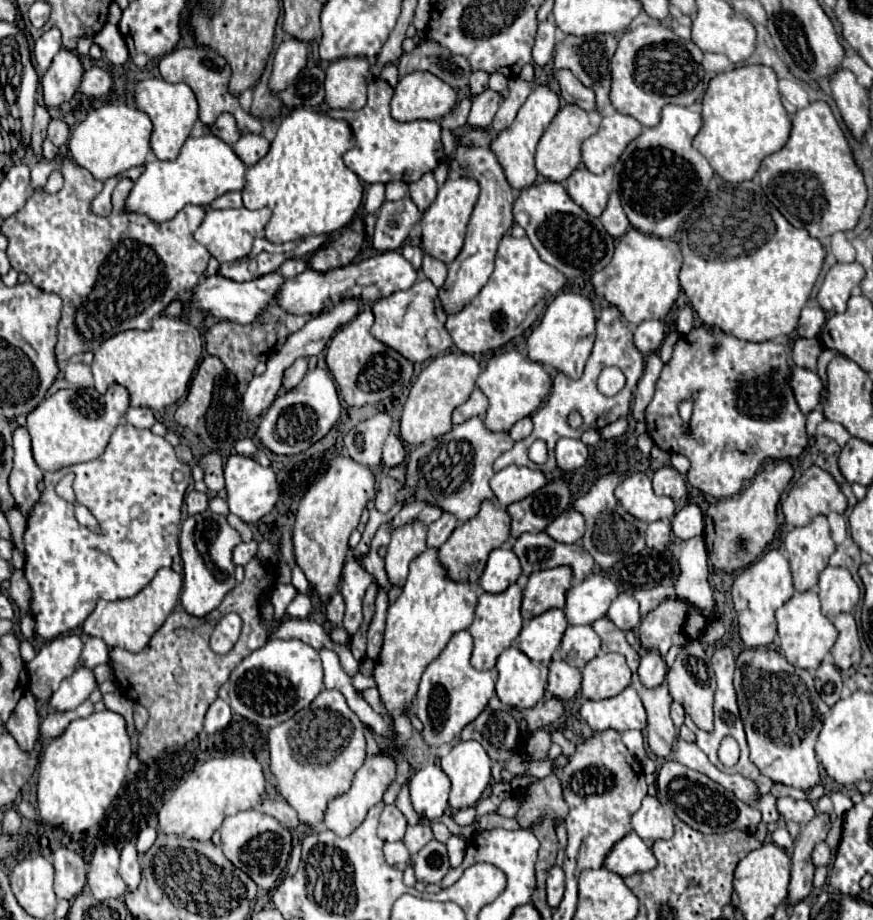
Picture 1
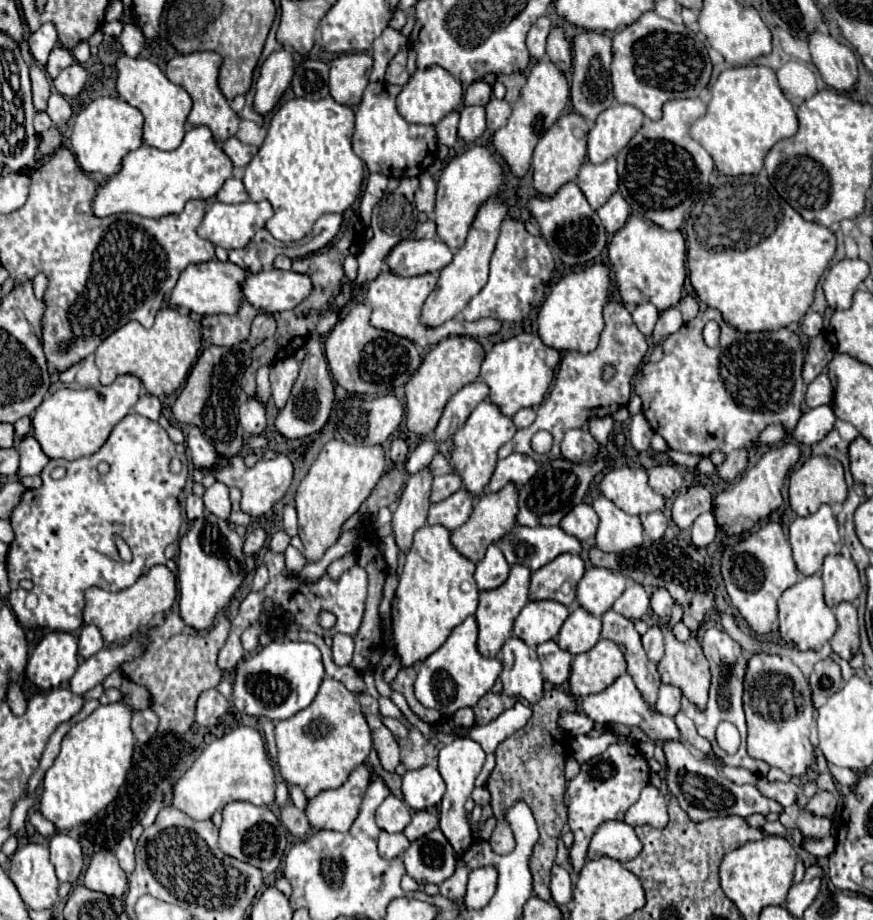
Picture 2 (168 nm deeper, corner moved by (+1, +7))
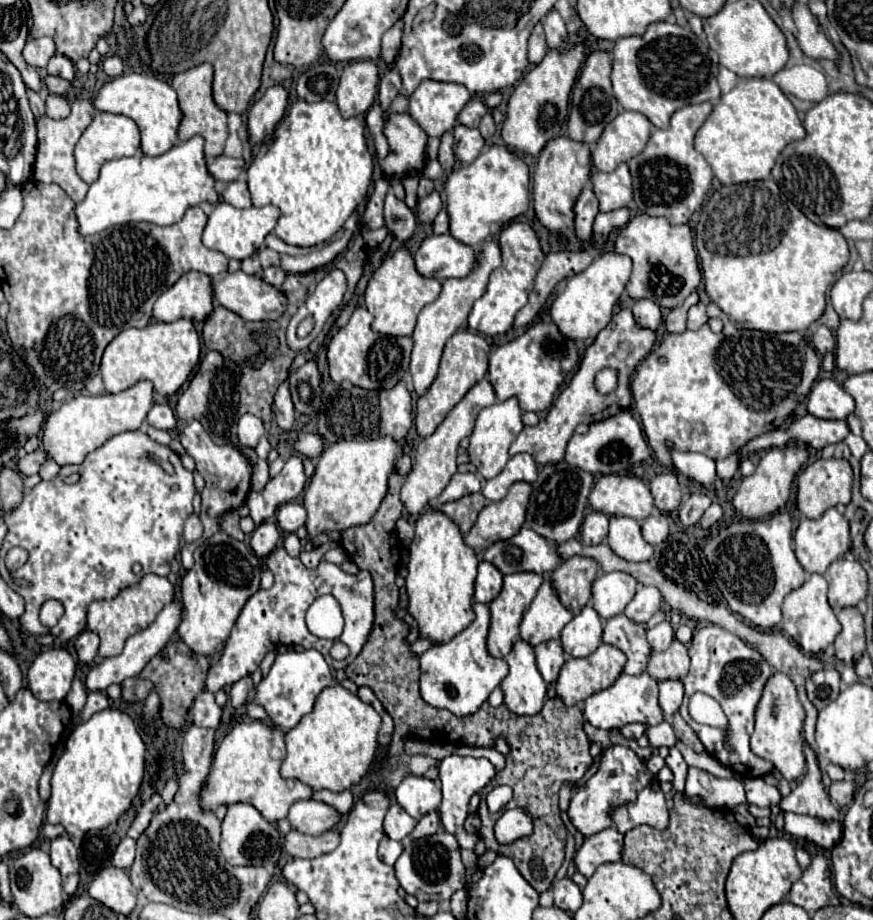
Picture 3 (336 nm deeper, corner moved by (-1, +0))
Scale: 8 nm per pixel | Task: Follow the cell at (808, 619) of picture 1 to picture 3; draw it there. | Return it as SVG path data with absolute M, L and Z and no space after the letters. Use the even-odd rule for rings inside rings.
M812 573L802 587L794 589L784 599L784 605L782 605L782 623L780 623L782 631L786 631L800 645L800 649L810 655L822 653L828 645L832 645L832 641L840 633L840 623L838 623L832 607L828 605L826 591L828 591L828 583L826 583L824 575Z

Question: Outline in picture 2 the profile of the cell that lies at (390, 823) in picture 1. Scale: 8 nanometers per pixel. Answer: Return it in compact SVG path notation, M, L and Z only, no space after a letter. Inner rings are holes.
M392 794L376 810L376 824L384 832L390 832L390 834L402 832L408 826L408 822L410 822L408 806L400 798L396 798Z

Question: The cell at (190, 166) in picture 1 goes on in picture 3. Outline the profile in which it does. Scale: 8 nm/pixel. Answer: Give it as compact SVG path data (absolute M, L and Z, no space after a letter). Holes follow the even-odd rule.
M194 135L184 143L176 143L170 151L158 157L136 153L132 157L106 161L100 169L100 177L90 185L86 197L74 207L78 233L96 235L108 227L130 221L148 221L154 225L178 223L188 207L202 201L218 201L214 185L216 181L206 169L204 139L200 135Z

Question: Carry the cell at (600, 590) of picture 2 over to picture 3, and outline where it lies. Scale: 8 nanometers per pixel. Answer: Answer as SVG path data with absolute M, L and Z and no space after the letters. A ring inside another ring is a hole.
M602 573L592 585L592 603L600 617L610 619L620 615L636 593L638 581L628 573Z

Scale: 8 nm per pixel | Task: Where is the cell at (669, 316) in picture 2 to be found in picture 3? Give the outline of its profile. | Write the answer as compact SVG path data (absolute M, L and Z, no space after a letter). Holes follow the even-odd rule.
M694 291L682 305L674 307L674 309L668 313L668 317L666 317L666 329L668 329L670 333L682 333L682 331L686 329L686 313L688 313L688 309L690 309L692 305L696 305L696 303L698 303L698 293Z

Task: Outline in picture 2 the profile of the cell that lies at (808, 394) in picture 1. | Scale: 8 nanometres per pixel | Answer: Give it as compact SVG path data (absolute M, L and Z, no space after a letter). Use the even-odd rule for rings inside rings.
M822 372L808 384L806 404L808 408L816 408L822 404L830 404L830 402L832 402L832 384L830 384L828 374Z

